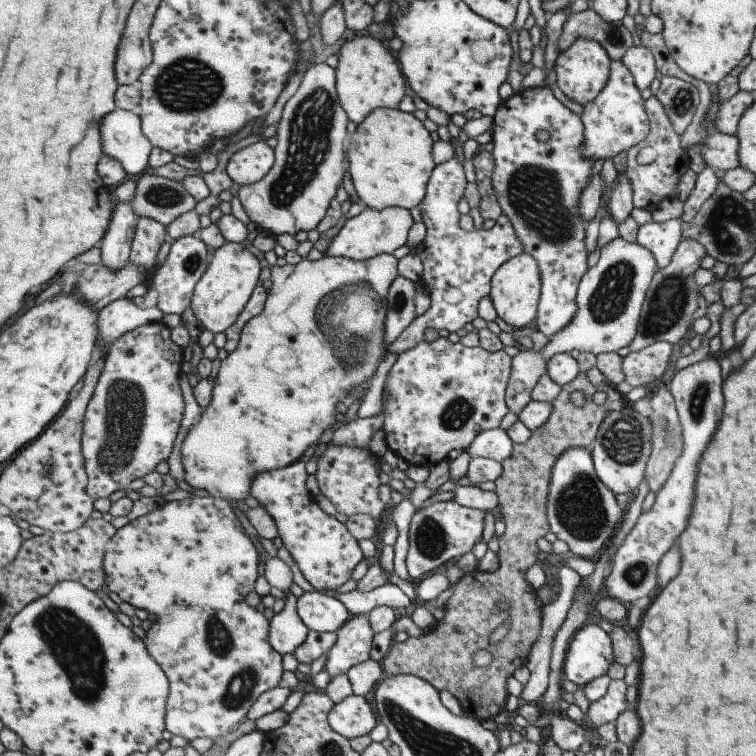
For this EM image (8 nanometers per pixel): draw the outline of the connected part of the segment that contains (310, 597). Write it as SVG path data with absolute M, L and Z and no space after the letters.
M320 592L302 594L297 599L297 613L317 633L335 633L351 617L342 602Z

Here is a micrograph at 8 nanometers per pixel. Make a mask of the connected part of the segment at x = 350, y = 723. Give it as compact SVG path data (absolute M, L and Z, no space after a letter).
M354 694L334 703L327 721L334 732L347 739L369 735L376 726L376 716L366 699Z

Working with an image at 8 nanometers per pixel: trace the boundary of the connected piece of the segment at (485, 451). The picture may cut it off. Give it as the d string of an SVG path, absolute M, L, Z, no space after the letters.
M488 429L476 435L470 447L467 448L470 457L484 457L504 462L508 460L513 453L513 442L508 433L501 429Z

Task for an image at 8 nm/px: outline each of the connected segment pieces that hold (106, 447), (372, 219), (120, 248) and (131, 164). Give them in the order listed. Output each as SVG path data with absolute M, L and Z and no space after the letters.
M162 321L149 322L142 326L137 326L134 330L129 330L124 333L120 338L117 338L110 346L105 356L105 363L100 373L96 388L94 389L92 398L89 400L85 417L83 420L83 433L81 436L81 449L85 460L85 469L87 472L87 493L93 500L109 498L110 494L114 494L117 490L128 490L130 482L136 480L136 478L143 478L147 474L150 474L162 460L168 460L170 453L172 452L172 445L176 436L178 436L178 428L182 422L182 414L184 414L184 397L182 397L182 390L178 379L181 373L186 369L186 365L183 360L183 348L176 345L170 339L170 331Z
M364 206L360 214L346 221L324 254L363 261L382 253L393 253L397 248L406 244L407 234L412 224L414 220L408 209L386 207L378 210Z
M116 201L104 238L101 240L101 263L117 273L124 270L130 258L131 244L139 216L130 201Z
M117 108L102 120L100 132L103 154L117 158L128 174L140 176L150 168L149 154L153 144L143 135L139 115Z

